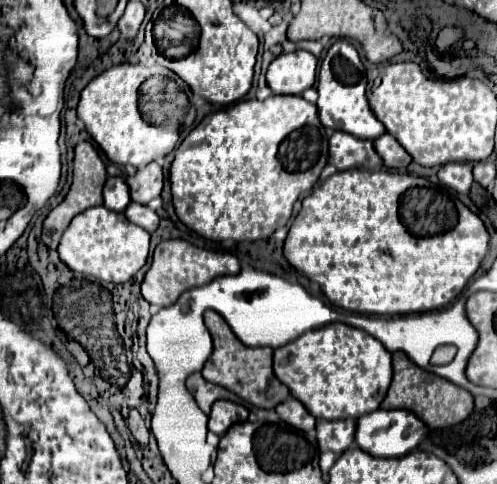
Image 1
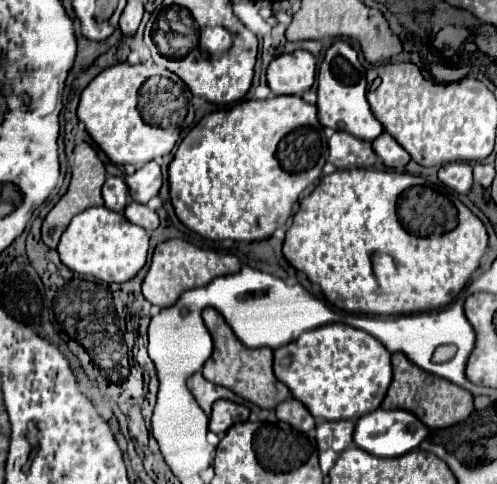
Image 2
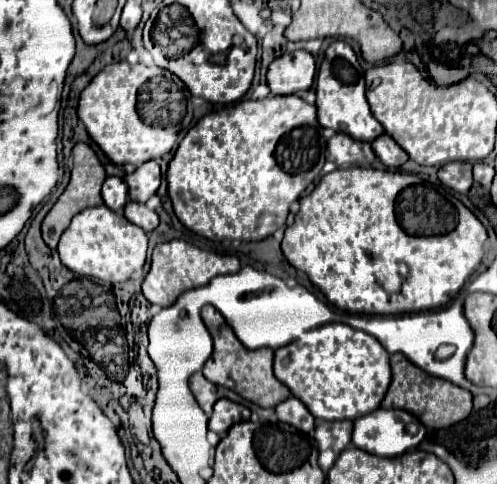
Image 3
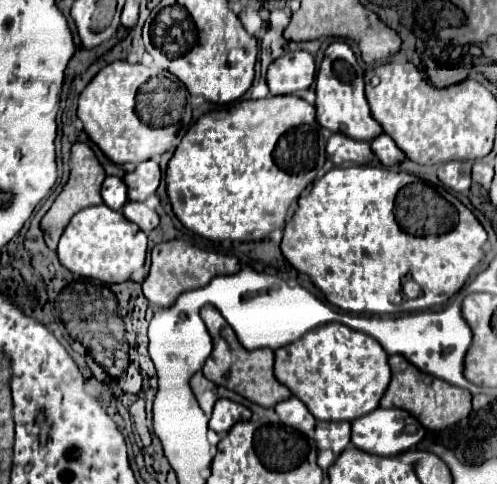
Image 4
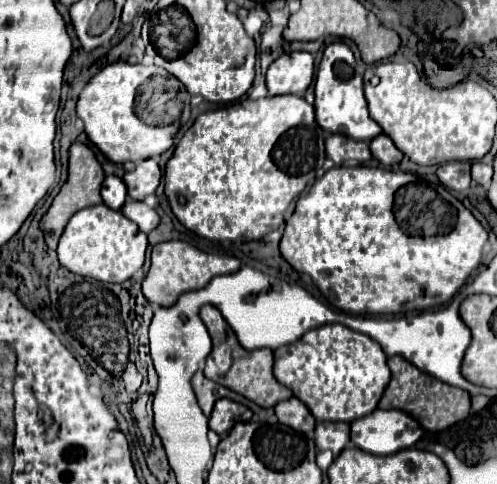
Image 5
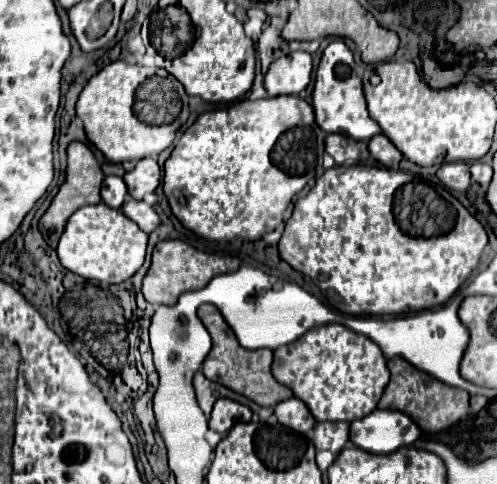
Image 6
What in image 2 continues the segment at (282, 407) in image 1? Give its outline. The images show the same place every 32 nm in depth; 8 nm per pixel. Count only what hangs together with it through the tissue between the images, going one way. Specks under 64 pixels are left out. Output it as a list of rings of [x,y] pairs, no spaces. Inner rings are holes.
[[[288,398],[282,404],[278,404],[276,406],[276,416],[278,416],[278,420],[282,420],[282,422],[290,424],[292,428],[296,428],[298,432],[310,432],[314,428],[312,414],[296,398]]]

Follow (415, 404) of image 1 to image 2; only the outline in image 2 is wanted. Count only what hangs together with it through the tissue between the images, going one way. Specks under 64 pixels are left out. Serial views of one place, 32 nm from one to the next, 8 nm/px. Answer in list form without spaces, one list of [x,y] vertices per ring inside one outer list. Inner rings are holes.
[[[400,352],[392,354],[392,372],[394,372],[392,384],[382,402],[382,408],[404,408],[404,410],[412,412],[428,428],[448,428],[452,424],[466,420],[470,416],[470,412],[474,410],[472,394],[468,390],[418,368]]]

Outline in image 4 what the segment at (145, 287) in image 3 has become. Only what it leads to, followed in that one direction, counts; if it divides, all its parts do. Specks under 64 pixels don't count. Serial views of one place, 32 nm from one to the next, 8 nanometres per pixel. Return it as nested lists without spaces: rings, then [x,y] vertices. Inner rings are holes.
[[[170,240],[170,242],[156,244],[152,248],[152,266],[150,266],[146,280],[142,282],[142,290],[150,302],[160,304],[160,306],[172,306],[182,292],[202,288],[214,276],[234,274],[238,270],[240,270],[240,260],[236,256],[222,256],[216,252],[206,252],[184,240]]]

